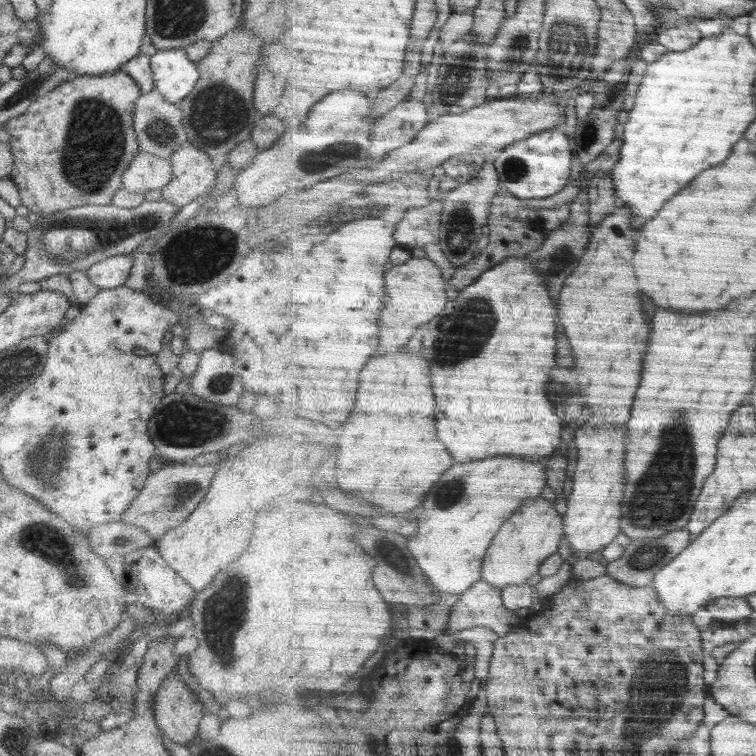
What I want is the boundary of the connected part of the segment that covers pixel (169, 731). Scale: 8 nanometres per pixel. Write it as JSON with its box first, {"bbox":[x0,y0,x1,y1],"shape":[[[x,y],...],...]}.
{"bbox":[153,671,204,745],"shape":[[[175,671],[162,681],[153,708],[155,723],[164,738],[189,745],[199,733],[198,724],[204,714],[204,706],[180,682]]]}

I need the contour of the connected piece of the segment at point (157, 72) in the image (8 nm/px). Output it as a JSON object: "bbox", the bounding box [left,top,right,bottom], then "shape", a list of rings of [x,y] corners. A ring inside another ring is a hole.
{"bbox":[150,49,200,105],"shape":[[[185,49],[157,50],[150,57],[154,90],[158,90],[172,104],[179,105],[198,82],[200,72]]]}

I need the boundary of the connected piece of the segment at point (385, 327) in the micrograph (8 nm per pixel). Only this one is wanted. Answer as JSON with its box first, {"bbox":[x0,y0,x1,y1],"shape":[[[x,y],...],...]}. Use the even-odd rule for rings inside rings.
{"bbox":[378,255,451,356],"shape":[[[426,255],[423,258],[411,258],[401,265],[390,267],[388,274],[386,274],[385,288],[390,288],[389,294],[386,295],[386,308],[382,312],[382,320],[378,324],[382,324],[382,332],[380,332],[380,350],[378,350],[378,356],[386,356],[386,354],[396,354],[400,352],[416,334],[416,328],[422,324],[430,322],[435,319],[436,316],[440,316],[442,312],[446,311],[449,307],[449,301],[451,298],[446,294],[448,288],[448,282],[444,280],[444,274],[442,270]]]}

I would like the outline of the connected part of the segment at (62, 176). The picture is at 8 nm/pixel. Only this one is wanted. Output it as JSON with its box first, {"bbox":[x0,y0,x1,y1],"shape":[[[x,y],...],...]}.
{"bbox":[2,70,140,216],"shape":[[[120,70],[108,74],[72,77],[58,83],[54,90],[38,96],[20,116],[12,117],[4,123],[2,127],[10,133],[9,144],[14,159],[10,178],[18,188],[22,205],[41,216],[86,205],[110,205],[116,190],[123,188],[123,173],[139,153],[133,116],[140,95],[138,84]]]}

